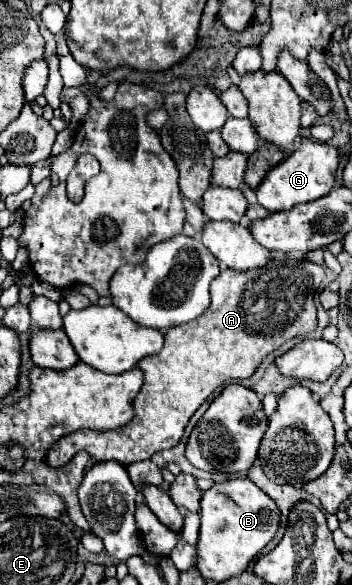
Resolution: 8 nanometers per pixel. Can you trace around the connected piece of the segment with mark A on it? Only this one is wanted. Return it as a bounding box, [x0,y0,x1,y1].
[44,260,324,468]

